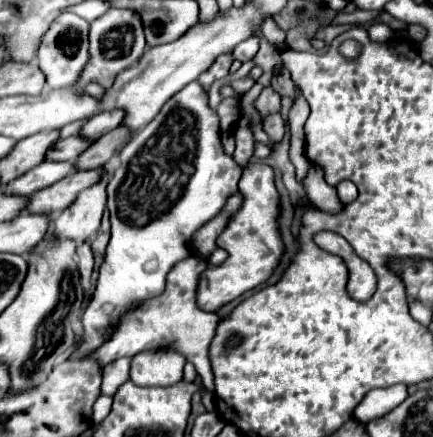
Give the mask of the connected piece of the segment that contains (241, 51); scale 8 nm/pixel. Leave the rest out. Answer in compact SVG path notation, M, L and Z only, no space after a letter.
M252 35L248 41L242 41L242 43L234 49L234 53L232 53L232 55L234 55L234 59L238 59L238 61L246 63L246 61L250 61L250 59L256 55L258 45L260 45L260 37Z

